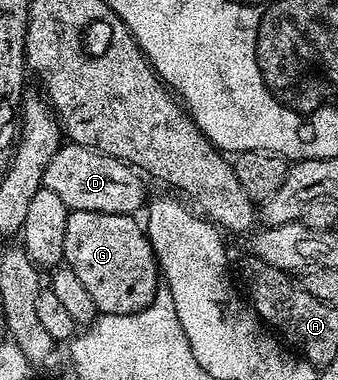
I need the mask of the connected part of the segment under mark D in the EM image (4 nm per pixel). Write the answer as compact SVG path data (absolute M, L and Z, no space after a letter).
M72 144L62 145L60 150L55 152L51 164L45 169L44 189L55 192L59 200L70 210L82 210L83 212L103 212L104 214L128 214L136 215L137 209L144 207L147 202L145 198L145 186L141 183L142 175L128 162L121 162L118 158L112 158L92 150L86 146L74 146Z

